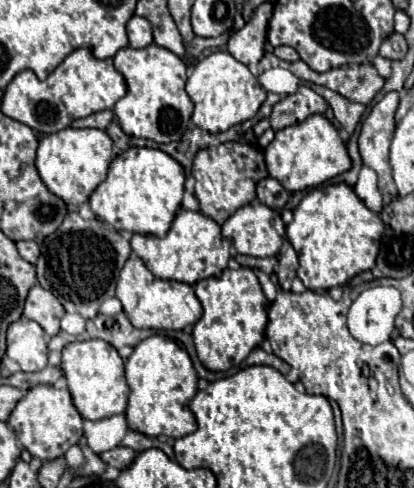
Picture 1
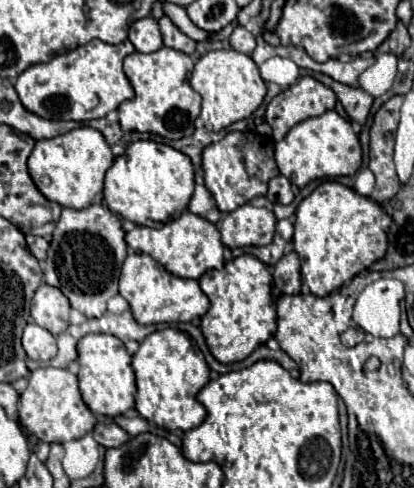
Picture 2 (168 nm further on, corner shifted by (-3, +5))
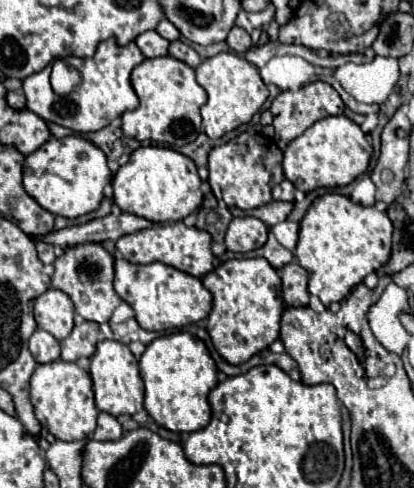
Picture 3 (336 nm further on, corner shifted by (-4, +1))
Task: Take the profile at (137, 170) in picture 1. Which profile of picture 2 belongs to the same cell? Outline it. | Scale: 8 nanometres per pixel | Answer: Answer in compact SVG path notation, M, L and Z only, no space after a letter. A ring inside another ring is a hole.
M135 141L107 171L103 199L121 219L143 227L159 227L175 221L187 209L193 185L193 165L187 155L165 143Z

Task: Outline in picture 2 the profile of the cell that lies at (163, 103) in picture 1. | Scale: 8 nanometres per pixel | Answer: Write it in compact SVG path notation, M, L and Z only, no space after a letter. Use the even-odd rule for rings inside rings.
M161 47L153 53L133 51L125 57L123 69L135 89L135 97L123 101L117 109L123 131L147 131L165 139L189 137L195 131L193 121L201 111L201 97L191 89L187 79L193 69L193 59L189 55L169 47Z

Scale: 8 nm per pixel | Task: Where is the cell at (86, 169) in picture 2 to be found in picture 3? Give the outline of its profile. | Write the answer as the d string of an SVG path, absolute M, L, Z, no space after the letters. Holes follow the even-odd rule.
M68 135L62 139L52 137L24 159L26 193L42 209L66 219L76 219L96 211L104 197L104 185L108 183L108 177L110 169L106 165L106 155L94 143L78 135Z

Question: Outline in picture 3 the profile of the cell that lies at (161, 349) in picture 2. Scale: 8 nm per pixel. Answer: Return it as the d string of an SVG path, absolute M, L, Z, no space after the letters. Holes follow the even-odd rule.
M186 331L154 339L140 357L140 375L146 387L144 409L160 427L176 433L192 433L210 423L208 393L218 383L218 369L202 339Z

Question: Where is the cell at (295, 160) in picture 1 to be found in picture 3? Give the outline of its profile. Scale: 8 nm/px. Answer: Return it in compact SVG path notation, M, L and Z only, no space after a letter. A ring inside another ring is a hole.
M344 115L326 117L308 127L298 139L288 143L284 151L284 175L294 183L296 189L308 193L322 187L342 187L352 183L358 175L368 169L372 157L372 145L362 133L360 125Z

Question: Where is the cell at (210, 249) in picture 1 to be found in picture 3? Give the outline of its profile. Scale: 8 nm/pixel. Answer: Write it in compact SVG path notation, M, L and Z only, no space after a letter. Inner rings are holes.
M164 223L164 225L154 225L150 229L124 235L116 241L116 249L128 259L130 263L140 263L148 265L154 261L172 265L184 273L190 273L194 277L202 277L214 269L214 255L210 251L212 239L206 231L200 231L196 227L186 227L184 223Z

